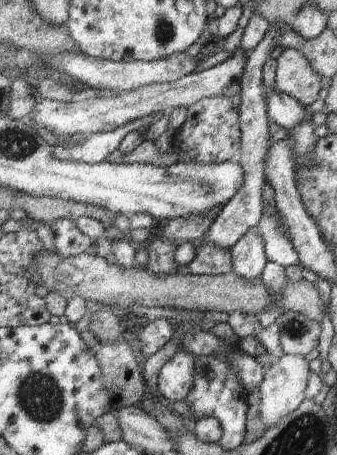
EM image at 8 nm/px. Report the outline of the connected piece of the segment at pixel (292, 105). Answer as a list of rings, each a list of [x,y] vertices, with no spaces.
[[[273,88],[264,89],[264,100],[266,100],[266,114],[270,122],[284,130],[292,130],[296,124],[300,124],[306,116],[306,109],[298,104],[297,100],[274,92]]]

